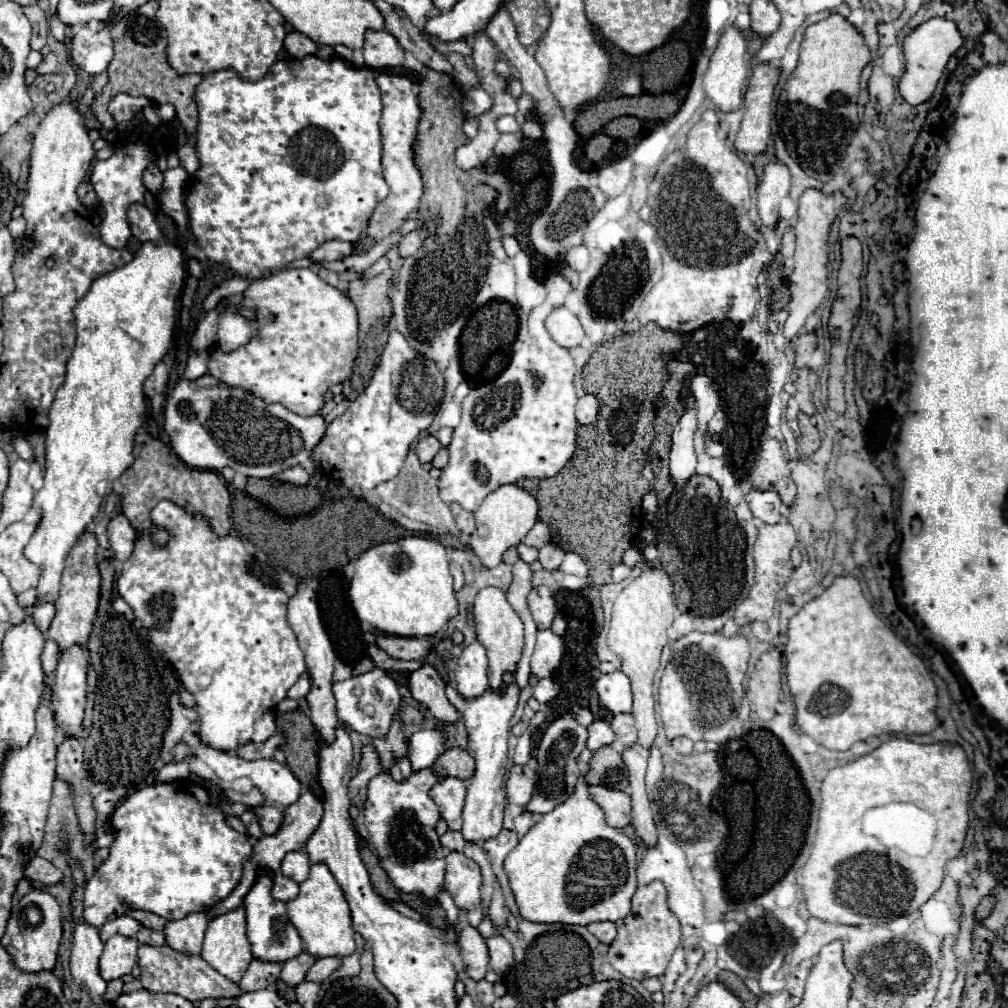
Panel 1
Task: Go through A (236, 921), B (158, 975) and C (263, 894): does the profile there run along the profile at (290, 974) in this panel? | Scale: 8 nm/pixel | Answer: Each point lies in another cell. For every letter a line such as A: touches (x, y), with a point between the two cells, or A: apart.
A: apart
B: apart
C: touches (292, 957)

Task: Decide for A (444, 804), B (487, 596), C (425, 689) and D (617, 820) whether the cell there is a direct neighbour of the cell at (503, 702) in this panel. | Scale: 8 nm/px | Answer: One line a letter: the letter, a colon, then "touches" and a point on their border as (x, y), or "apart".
A: touches (463, 806)
B: touches (502, 681)
C: touches (450, 702)
D: apart

